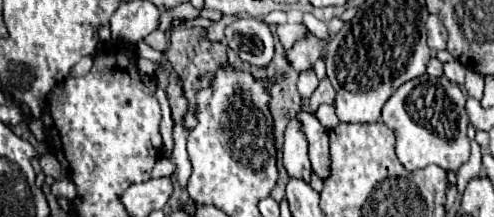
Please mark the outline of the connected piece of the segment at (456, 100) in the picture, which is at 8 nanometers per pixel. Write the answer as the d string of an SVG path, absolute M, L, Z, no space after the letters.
M425 73L415 81L407 81L407 85L401 85L385 103L381 121L395 133L397 159L411 173L427 165L439 165L449 173L457 171L469 159L465 95L459 85L451 83L447 77L439 79Z

